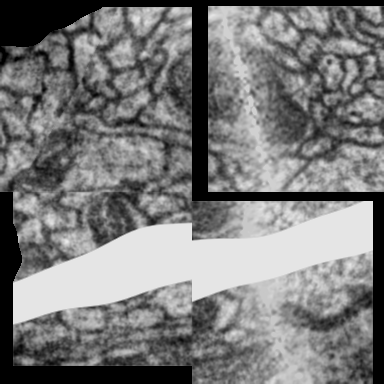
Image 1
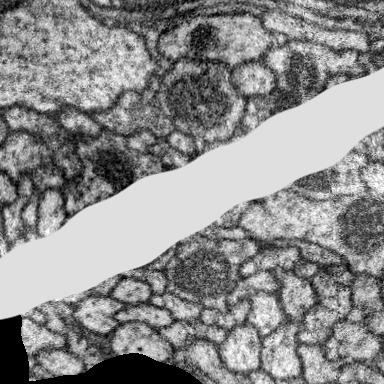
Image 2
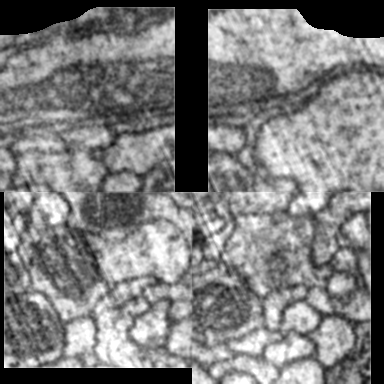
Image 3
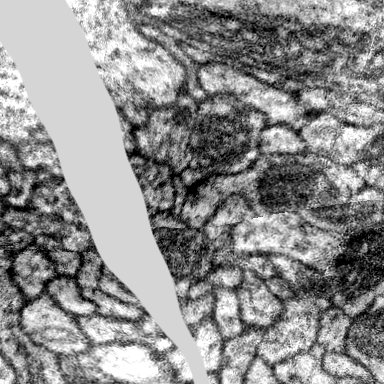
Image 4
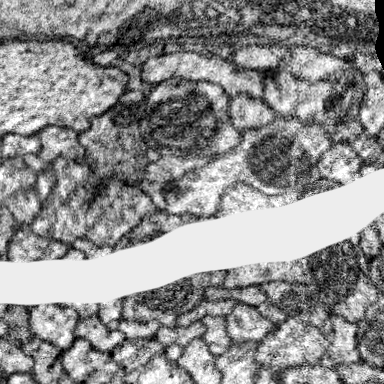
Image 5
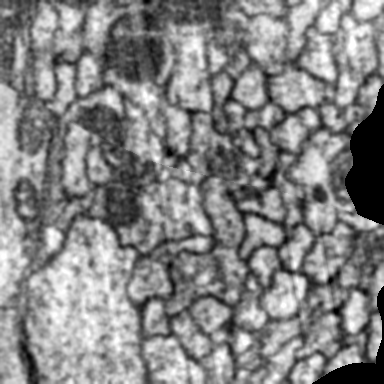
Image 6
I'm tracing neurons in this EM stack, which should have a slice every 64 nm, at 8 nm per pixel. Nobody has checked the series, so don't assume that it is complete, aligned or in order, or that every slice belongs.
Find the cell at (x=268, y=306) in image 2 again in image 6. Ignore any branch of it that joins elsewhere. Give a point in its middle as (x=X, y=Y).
(x=267, y=117)

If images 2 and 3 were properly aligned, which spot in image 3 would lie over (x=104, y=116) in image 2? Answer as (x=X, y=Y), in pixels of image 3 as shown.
(x=279, y=196)

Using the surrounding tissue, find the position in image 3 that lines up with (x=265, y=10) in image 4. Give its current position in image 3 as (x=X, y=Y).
(x=170, y=58)

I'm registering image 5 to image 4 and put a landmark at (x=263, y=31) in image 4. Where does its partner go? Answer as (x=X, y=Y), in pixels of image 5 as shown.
(x=189, y=8)

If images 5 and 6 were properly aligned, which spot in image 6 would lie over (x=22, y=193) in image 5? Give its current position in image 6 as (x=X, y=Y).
(x=200, y=316)

